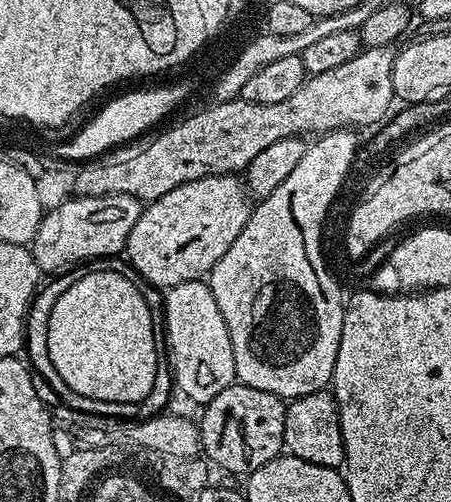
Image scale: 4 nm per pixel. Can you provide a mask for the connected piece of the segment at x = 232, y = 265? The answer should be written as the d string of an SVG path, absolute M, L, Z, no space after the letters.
M335 129L316 136L285 183L252 208L251 218L241 235L229 243L229 251L225 251L211 269L209 284L229 331L238 384L257 387L257 391L269 391L269 395L284 399L322 393L331 384L341 339L345 296L323 258L323 220L335 197L337 201L340 196L343 181L360 147L360 138L355 135L349 129Z

